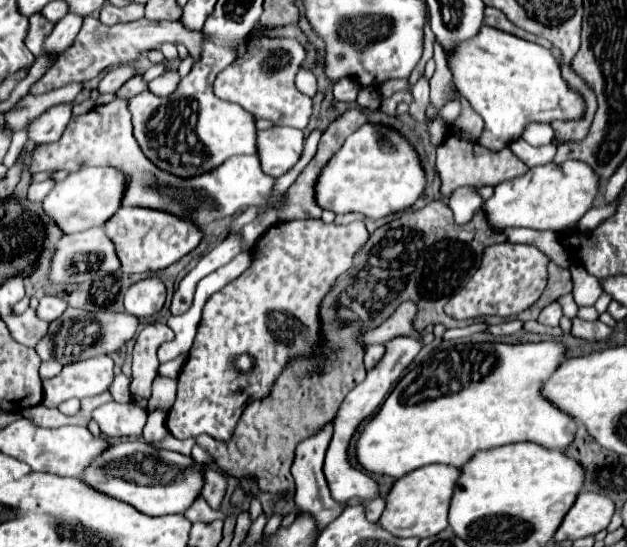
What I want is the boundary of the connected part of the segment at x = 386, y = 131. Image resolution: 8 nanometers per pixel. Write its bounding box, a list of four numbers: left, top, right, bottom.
[316,123,426,219]

